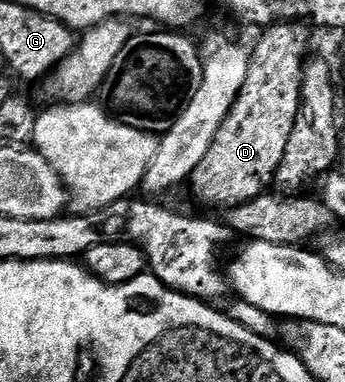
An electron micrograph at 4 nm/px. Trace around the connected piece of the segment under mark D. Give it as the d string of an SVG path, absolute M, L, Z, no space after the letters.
M277 23L267 25L250 53L248 75L244 79L244 87L240 87L238 98L228 111L216 139L212 139L212 147L208 147L208 155L200 159L192 178L194 197L202 205L211 205L214 209L229 211L235 205L243 205L271 188L274 172L280 167L280 159L284 157L284 147L288 145L288 135L292 135L292 127L296 127L296 111L300 107L300 87L302 86L302 66L307 60L306 48L310 45L310 37L302 23Z

